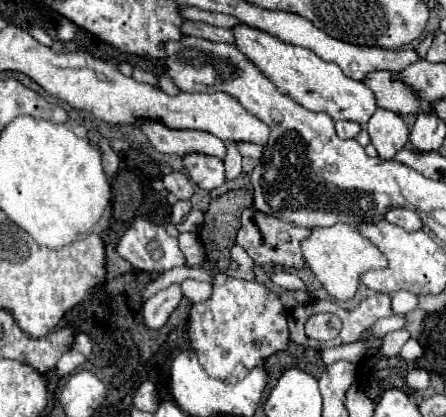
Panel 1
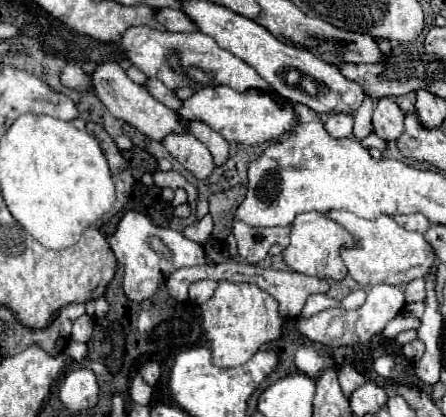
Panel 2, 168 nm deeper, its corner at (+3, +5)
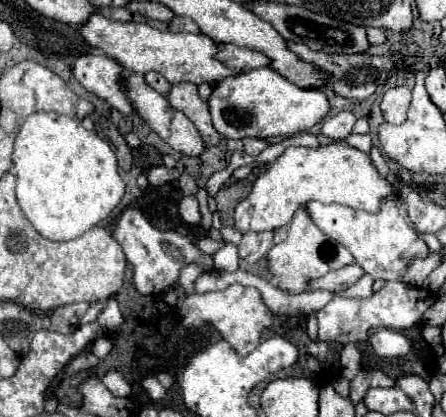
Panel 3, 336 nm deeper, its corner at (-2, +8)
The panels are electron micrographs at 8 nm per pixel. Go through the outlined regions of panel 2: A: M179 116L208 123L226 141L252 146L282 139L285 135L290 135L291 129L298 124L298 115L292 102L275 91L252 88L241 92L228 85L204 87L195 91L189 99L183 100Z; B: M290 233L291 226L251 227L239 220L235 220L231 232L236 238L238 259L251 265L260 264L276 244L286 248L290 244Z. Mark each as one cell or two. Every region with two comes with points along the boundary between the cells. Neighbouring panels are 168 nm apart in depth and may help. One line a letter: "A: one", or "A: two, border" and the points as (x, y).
A: one
B: one

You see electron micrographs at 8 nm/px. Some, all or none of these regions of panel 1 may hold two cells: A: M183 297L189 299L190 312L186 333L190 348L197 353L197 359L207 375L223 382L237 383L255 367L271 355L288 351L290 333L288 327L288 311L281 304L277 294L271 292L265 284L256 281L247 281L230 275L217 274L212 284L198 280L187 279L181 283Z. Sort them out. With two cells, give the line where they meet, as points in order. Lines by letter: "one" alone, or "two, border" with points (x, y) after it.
A: two, border (212, 284), (211, 294), (208, 298), (202, 302), (192, 303)

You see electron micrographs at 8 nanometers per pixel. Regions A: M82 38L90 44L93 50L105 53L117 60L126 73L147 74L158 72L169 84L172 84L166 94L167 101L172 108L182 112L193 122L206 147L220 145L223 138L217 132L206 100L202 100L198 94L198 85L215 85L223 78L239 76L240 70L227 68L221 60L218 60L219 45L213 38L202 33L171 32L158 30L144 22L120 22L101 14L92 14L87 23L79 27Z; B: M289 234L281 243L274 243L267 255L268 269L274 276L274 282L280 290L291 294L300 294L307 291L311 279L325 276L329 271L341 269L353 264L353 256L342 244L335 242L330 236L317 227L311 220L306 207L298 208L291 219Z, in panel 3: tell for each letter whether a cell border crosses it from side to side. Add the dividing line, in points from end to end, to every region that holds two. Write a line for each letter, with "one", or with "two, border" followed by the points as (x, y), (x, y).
A: two, border (172, 85), (180, 81), (190, 81), (197, 85)
B: one

